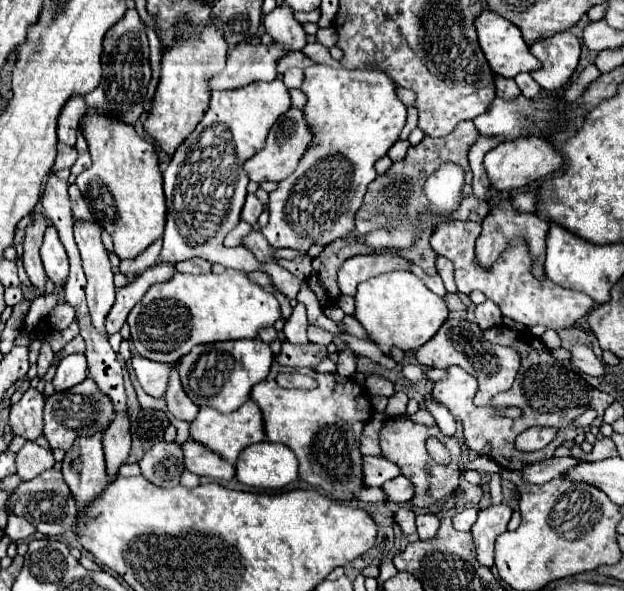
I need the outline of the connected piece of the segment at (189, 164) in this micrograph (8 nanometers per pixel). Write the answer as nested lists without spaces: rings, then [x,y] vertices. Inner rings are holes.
[[[279,78],[271,82],[251,82],[235,90],[211,92],[211,104],[201,124],[177,148],[171,162],[163,170],[163,188],[167,198],[167,226],[163,234],[163,250],[159,260],[181,262],[199,256],[209,262],[219,262],[227,268],[237,268],[243,272],[263,270],[273,278],[277,290],[289,296],[289,300],[297,296],[301,282],[299,278],[291,276],[285,268],[277,264],[259,266],[255,256],[245,246],[239,248],[223,246],[225,236],[241,220],[241,208],[247,196],[249,176],[243,170],[243,162],[265,146],[269,128],[283,112],[287,112],[289,106],[291,106],[289,90]],[[213,154],[223,156],[217,158],[217,162],[213,164]]]

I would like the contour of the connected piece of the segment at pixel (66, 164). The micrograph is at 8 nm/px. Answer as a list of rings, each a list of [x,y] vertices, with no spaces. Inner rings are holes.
[[[59,144],[59,152],[55,159],[55,166],[53,166],[53,172],[57,172],[59,168],[71,168],[77,158],[77,150],[73,146],[65,146],[65,144]]]

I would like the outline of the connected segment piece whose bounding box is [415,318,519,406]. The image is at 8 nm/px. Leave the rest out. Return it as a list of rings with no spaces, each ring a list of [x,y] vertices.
[[[449,318],[427,344],[419,346],[415,350],[415,358],[419,364],[425,364],[429,368],[449,368],[451,364],[455,364],[471,372],[479,382],[481,394],[477,394],[475,400],[475,404],[479,406],[489,404],[495,394],[507,390],[519,370],[519,354],[513,348],[493,346],[483,338],[483,330],[477,324],[469,320],[455,320],[455,318]]]

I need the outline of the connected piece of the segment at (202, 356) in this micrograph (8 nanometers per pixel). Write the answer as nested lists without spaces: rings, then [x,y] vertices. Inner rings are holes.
[[[227,340],[201,344],[185,354],[177,368],[187,396],[197,406],[211,406],[223,414],[229,414],[249,400],[251,388],[257,382],[267,378],[271,368],[271,348],[261,340]]]

